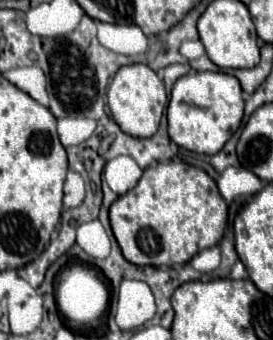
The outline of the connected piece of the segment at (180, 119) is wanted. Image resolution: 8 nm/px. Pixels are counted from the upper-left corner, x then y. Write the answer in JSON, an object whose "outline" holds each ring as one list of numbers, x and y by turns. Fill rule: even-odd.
{"outline":[[188,72,178,78,168,104,168,134,180,148,198,154,216,154,238,130,244,114,240,82,224,72]]}

